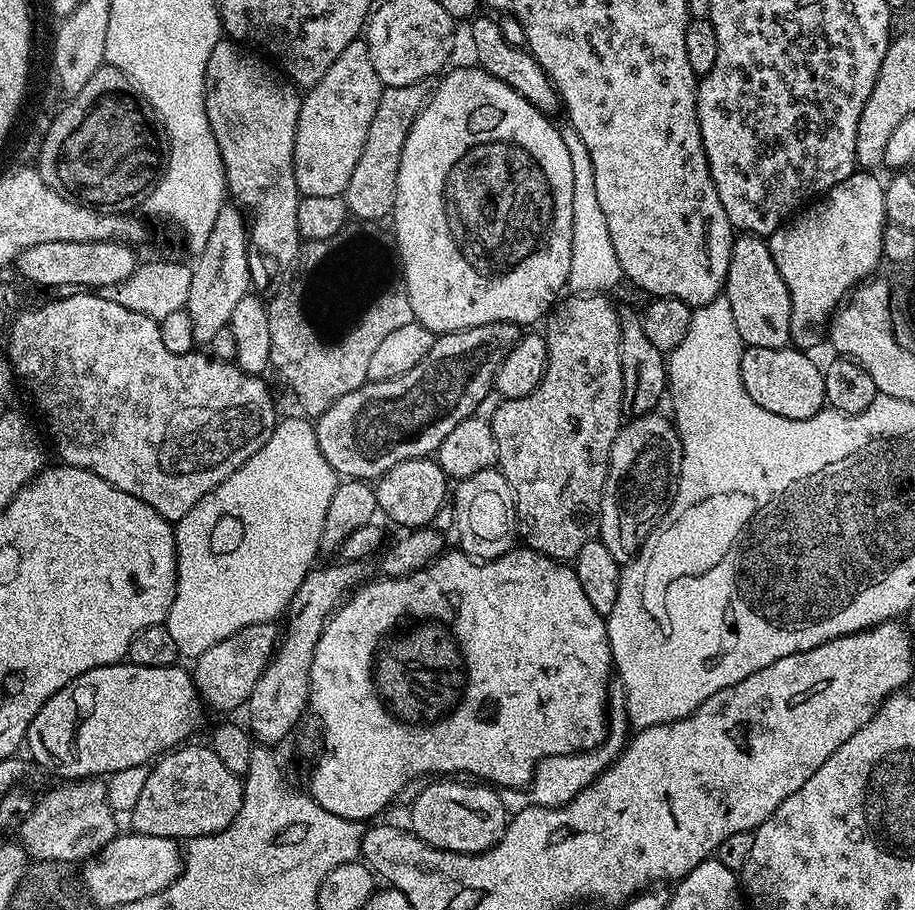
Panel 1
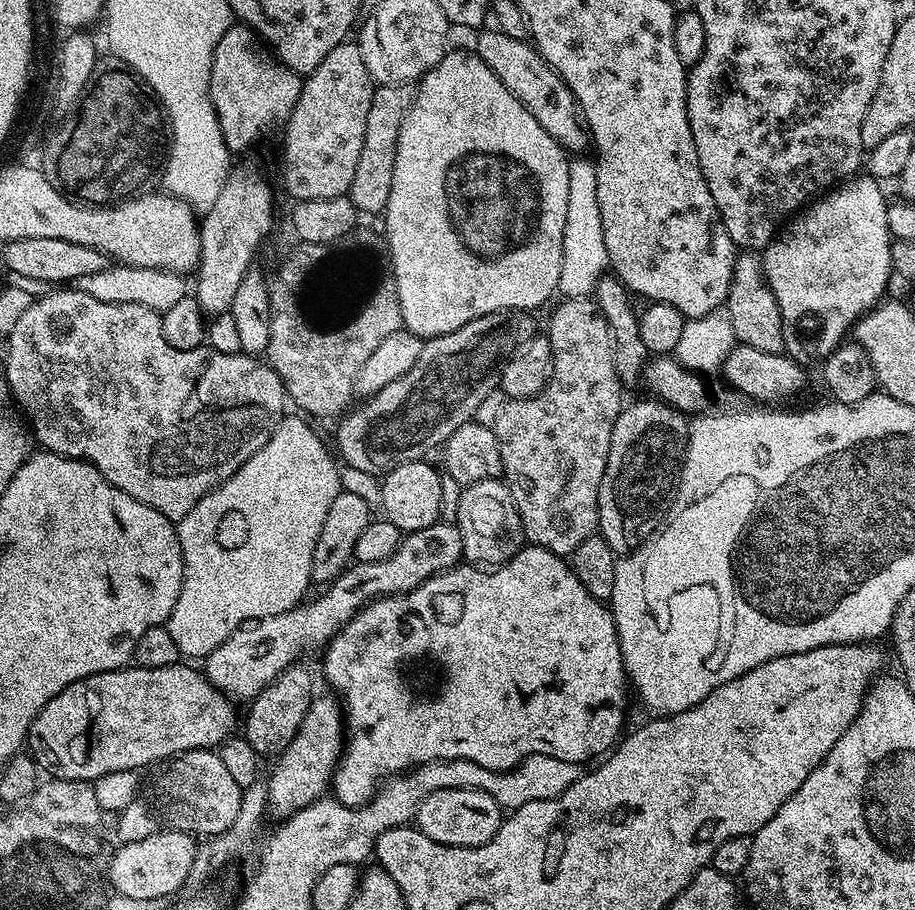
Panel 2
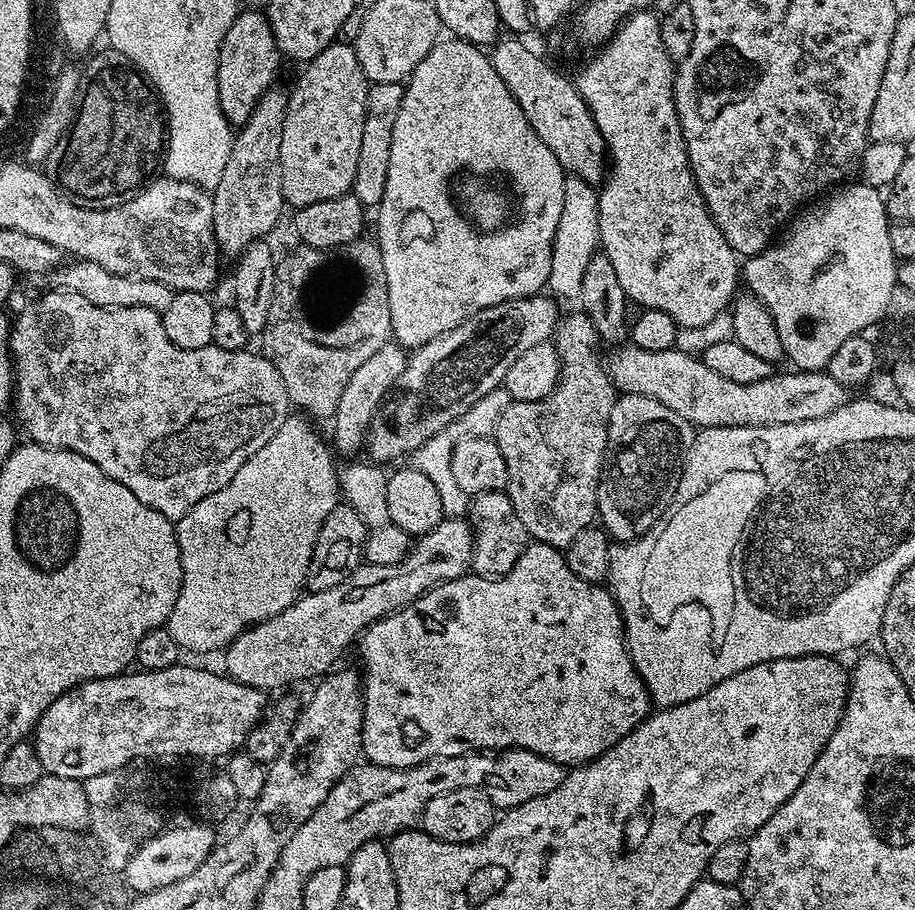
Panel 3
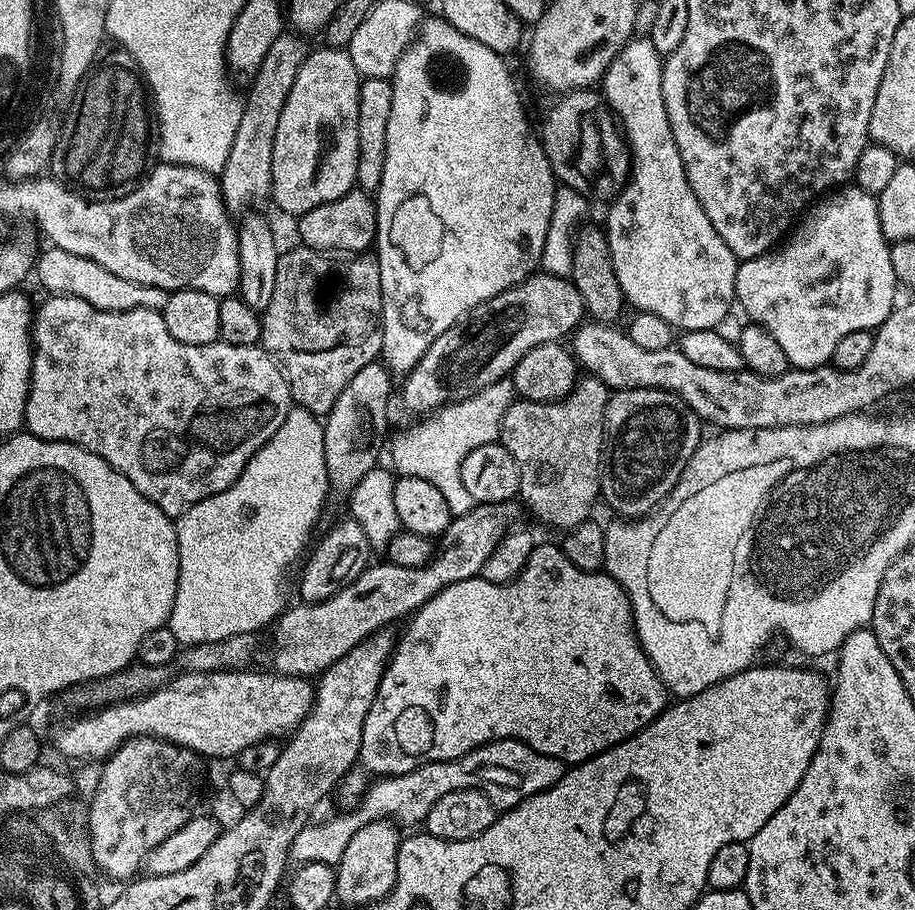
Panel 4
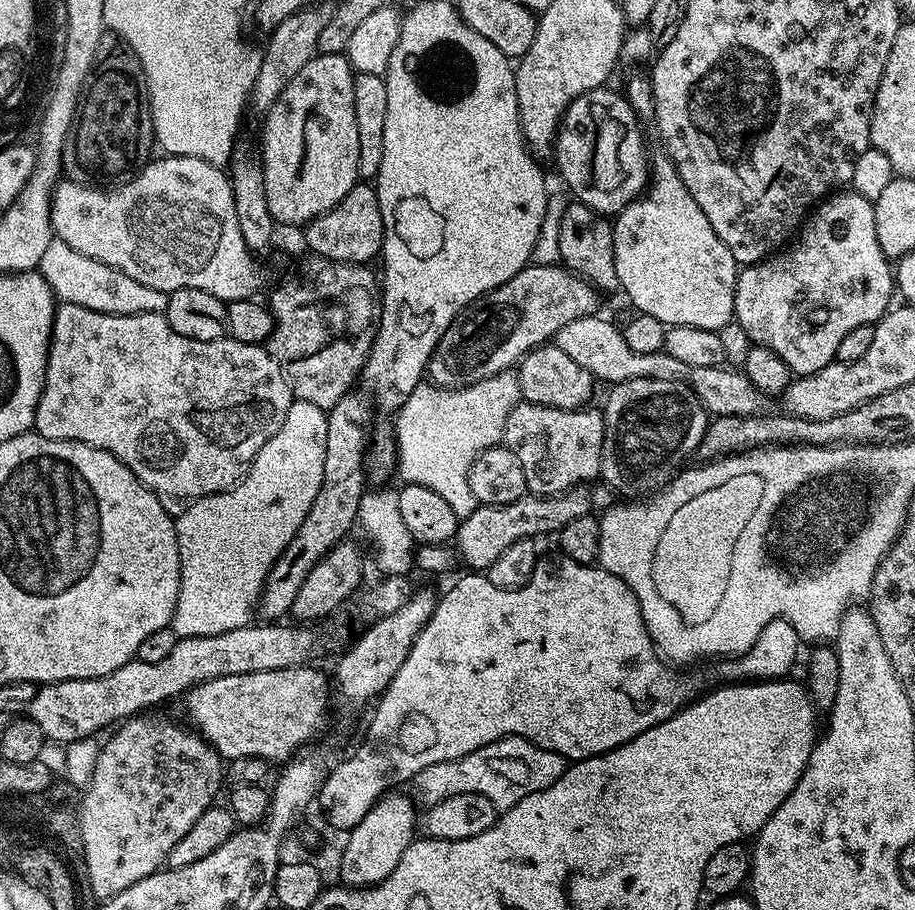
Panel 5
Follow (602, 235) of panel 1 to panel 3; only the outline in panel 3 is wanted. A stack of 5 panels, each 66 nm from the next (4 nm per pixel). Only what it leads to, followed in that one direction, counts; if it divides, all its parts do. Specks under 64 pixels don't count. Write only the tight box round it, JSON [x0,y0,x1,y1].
[546,175,600,301]

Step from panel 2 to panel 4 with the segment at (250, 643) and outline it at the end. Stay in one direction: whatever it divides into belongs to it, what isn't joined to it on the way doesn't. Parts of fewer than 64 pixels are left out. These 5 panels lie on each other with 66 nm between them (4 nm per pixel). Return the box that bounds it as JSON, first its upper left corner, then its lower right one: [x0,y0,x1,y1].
[270,502,522,677]

